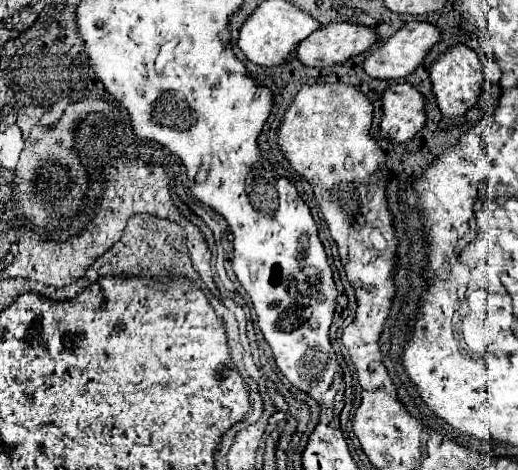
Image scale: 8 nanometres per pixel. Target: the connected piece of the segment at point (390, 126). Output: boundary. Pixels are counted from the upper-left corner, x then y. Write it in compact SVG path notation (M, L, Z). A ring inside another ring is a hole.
M395 84L383 92L381 136L389 142L409 142L425 126L425 96L409 86Z

